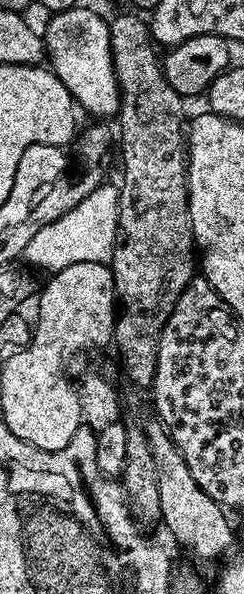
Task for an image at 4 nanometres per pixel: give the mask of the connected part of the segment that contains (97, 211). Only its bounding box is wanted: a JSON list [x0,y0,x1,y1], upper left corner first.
[21,185,118,273]

